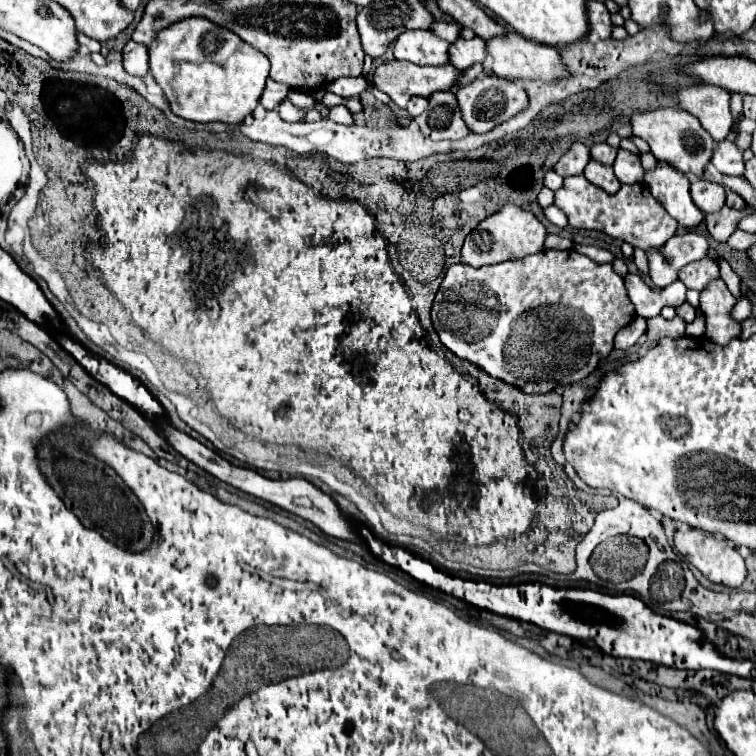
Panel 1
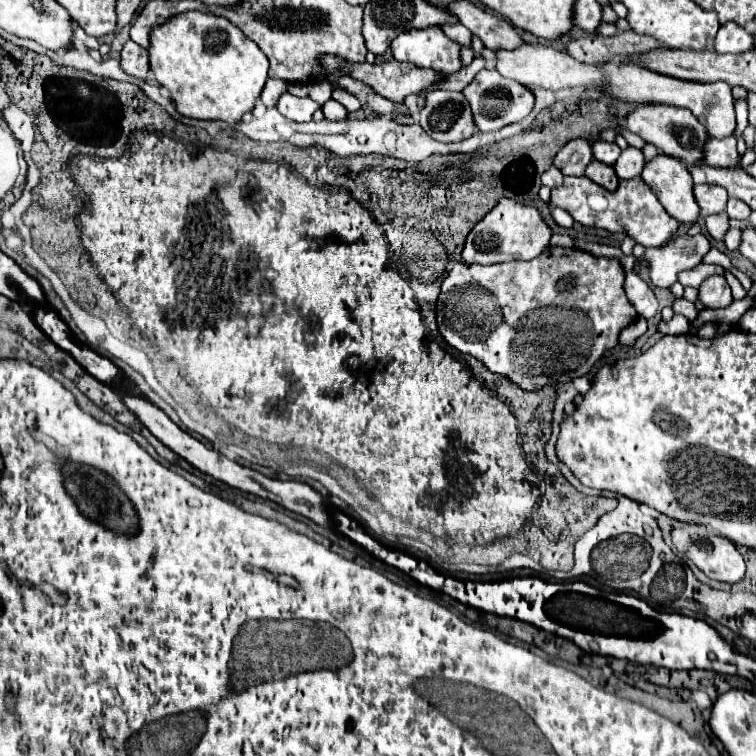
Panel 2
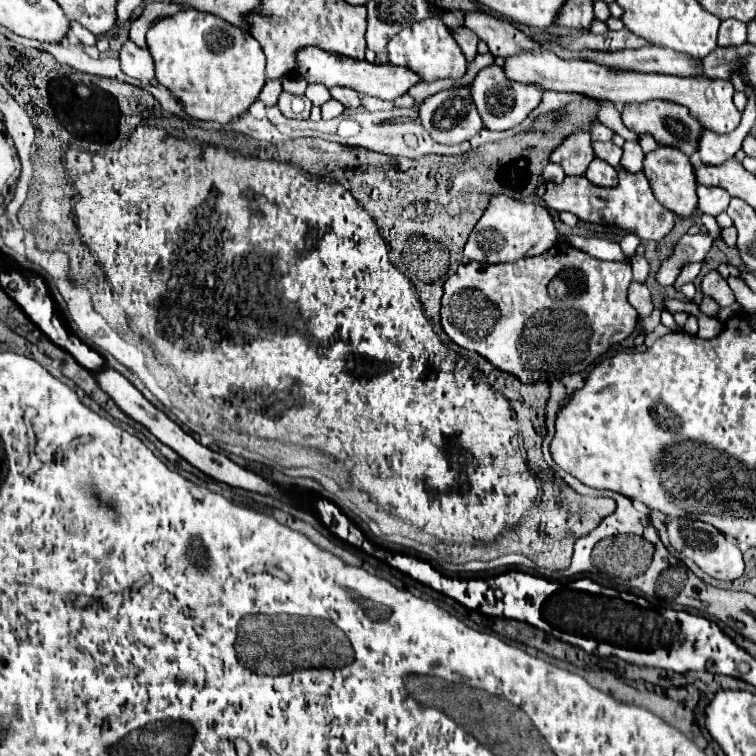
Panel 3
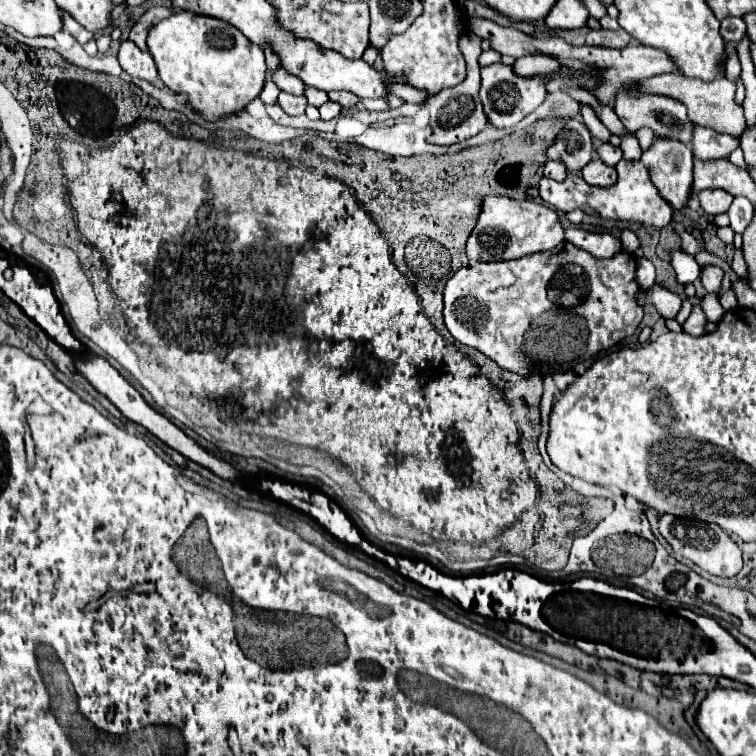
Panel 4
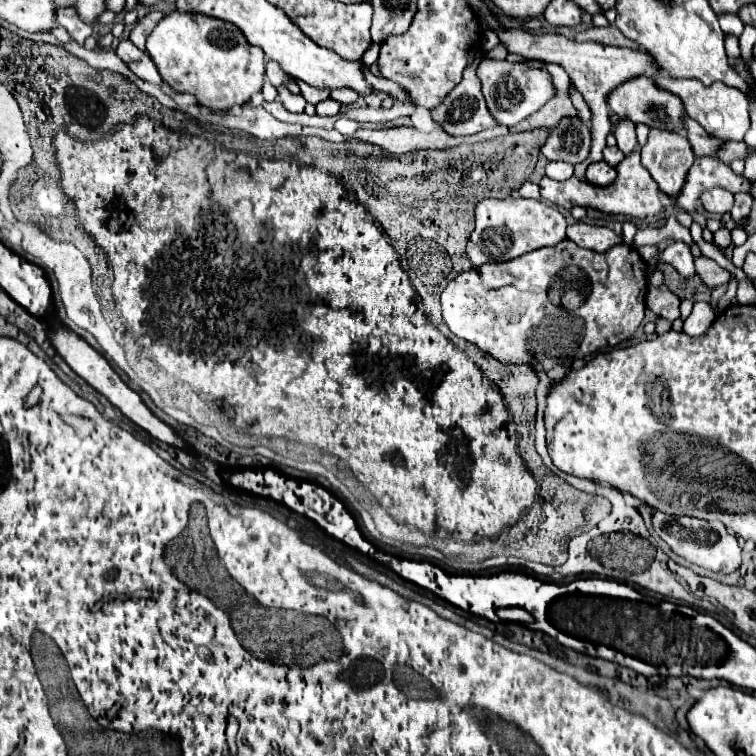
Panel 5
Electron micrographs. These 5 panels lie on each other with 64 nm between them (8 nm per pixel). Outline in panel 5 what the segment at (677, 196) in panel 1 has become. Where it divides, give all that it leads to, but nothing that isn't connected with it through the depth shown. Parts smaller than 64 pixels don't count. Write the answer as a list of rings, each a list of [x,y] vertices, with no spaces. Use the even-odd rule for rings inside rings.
[[[650,128],[648,142],[642,146],[642,164],[652,174],[660,190],[668,196],[680,192],[684,176],[694,162],[692,146],[686,136],[666,128]]]

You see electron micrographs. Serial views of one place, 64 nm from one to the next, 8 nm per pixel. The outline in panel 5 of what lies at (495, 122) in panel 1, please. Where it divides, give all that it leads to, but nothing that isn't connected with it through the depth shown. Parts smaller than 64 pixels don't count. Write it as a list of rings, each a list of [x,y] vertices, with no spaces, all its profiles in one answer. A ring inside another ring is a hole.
[[[488,56],[480,58],[476,74],[482,82],[482,94],[486,98],[490,114],[498,120],[498,124],[514,126],[524,118],[538,112],[550,98],[554,98],[556,88],[552,84],[552,76],[542,68],[530,68],[522,62],[508,62],[508,60],[492,60]]]

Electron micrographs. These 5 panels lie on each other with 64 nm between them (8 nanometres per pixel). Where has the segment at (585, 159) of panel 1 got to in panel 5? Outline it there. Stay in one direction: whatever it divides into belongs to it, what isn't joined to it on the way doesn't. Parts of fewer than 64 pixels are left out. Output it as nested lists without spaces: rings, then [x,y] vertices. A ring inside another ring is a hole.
[[[566,116],[550,132],[540,152],[548,160],[564,160],[570,164],[578,164],[588,156],[588,148],[590,128],[578,116]]]

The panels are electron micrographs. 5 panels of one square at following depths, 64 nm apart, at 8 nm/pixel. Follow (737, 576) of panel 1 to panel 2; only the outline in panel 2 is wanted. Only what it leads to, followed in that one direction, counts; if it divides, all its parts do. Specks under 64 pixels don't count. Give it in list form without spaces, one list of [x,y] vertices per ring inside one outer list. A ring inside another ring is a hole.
[[[676,522],[672,528],[672,544],[676,546],[678,552],[686,554],[708,578],[712,580],[720,580],[720,582],[738,582],[744,572],[744,558],[740,554],[740,550],[734,546],[734,542],[718,536],[710,526],[704,524],[688,524],[688,522]]]

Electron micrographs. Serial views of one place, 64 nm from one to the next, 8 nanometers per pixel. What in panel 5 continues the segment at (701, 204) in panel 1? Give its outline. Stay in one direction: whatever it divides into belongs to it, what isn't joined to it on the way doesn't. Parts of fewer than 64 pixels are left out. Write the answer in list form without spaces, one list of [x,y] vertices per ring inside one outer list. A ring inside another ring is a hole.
[[[712,188],[712,190],[702,192],[700,202],[702,202],[702,206],[704,206],[708,212],[712,212],[712,214],[726,214],[726,212],[730,212],[730,208],[734,206],[734,196],[732,196],[728,190]]]

